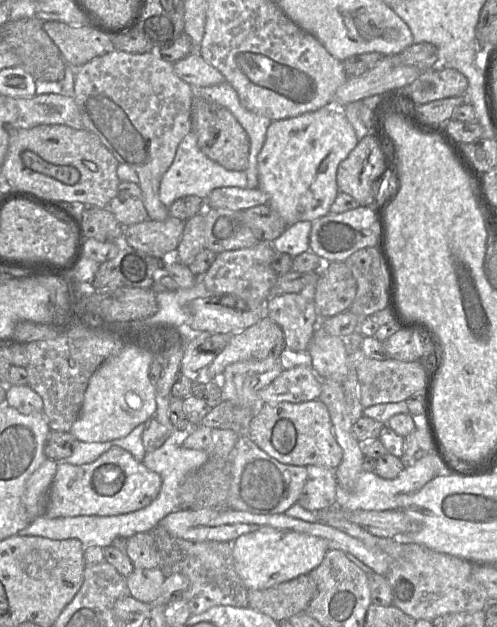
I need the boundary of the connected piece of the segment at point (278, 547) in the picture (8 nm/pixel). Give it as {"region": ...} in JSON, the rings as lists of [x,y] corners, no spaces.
{"region":[[[273,528],[241,535],[232,542],[235,569],[247,590],[264,590],[307,575],[321,564],[328,550],[323,538]]]}

